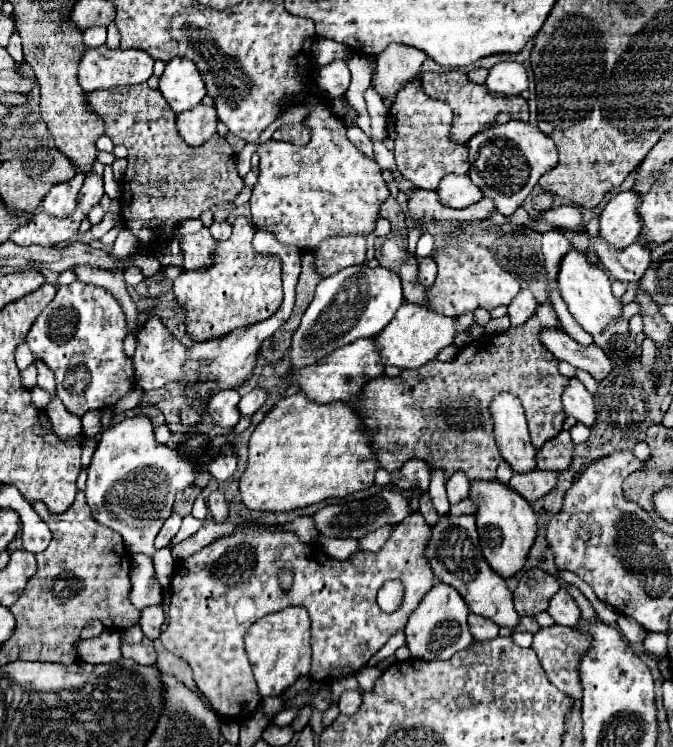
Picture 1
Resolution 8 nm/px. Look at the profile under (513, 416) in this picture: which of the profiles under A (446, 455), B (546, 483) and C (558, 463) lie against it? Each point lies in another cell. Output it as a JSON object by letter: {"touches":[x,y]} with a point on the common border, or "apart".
{"A":{"touches":[524,417]},"B":{"touches":[524,472]},"C":{"touches":[534,458]}}

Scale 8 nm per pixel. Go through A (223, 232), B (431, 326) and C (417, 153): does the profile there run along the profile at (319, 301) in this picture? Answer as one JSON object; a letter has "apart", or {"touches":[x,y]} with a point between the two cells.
{"A":"apart","B":{"touches":[389,321]},"C":"apart"}

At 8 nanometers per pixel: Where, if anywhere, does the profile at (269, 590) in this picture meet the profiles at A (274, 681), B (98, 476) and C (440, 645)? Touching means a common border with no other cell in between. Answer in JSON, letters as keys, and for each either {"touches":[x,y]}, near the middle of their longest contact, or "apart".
{"A":{"touches":[264,616]},"B":{"touches":[169,588]},"C":{"touches":[417,606]}}

